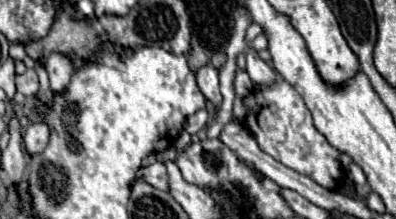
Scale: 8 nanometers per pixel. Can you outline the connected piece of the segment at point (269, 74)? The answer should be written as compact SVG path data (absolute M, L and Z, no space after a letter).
M254 49L246 53L246 71L254 83L254 87L270 87L276 81L276 73L270 65L266 65Z

